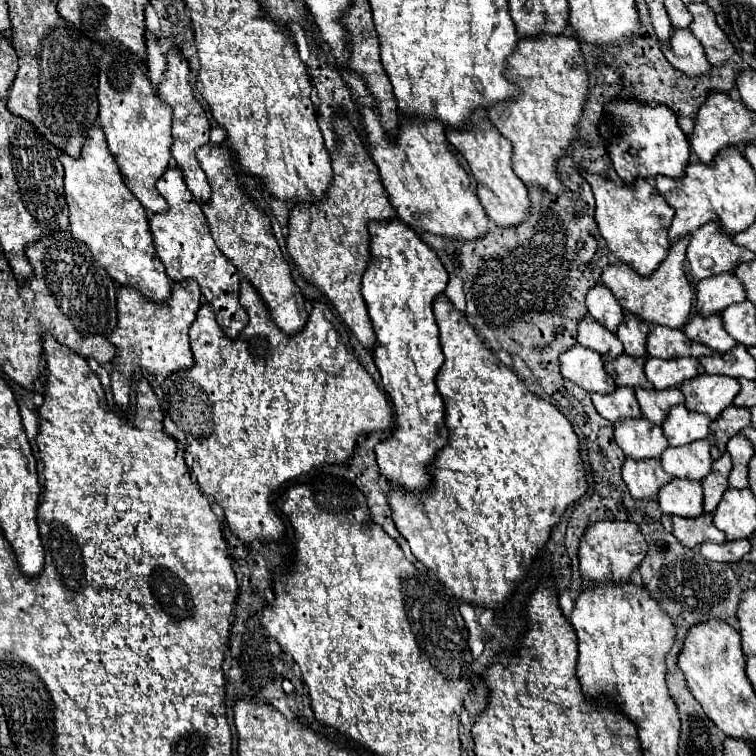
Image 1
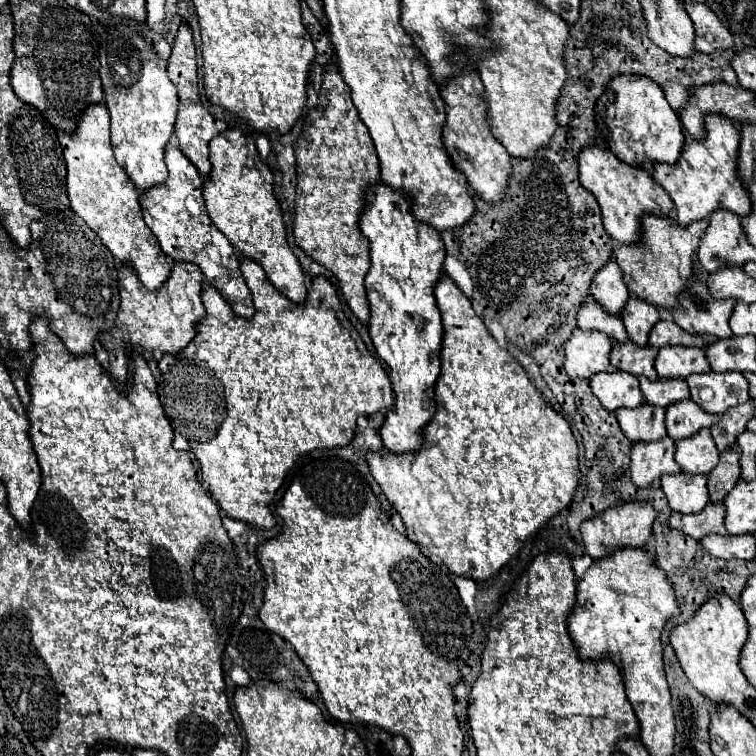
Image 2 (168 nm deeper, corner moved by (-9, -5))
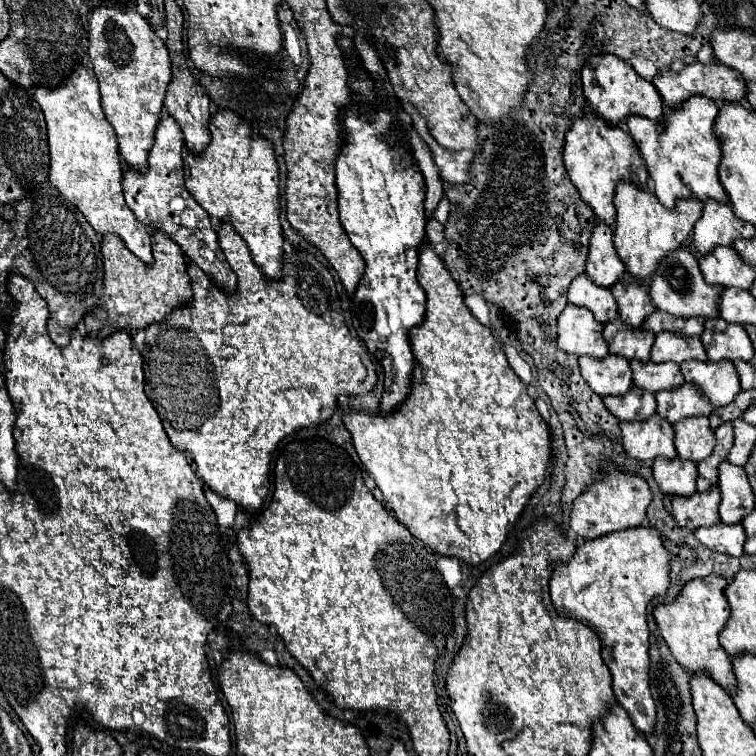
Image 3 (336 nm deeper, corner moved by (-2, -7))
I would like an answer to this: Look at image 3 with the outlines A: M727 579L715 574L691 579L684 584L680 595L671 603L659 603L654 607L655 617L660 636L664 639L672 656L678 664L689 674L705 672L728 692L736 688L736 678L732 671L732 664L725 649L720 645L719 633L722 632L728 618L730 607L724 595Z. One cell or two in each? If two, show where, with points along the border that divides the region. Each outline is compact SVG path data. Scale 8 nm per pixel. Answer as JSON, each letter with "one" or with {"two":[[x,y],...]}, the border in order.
{"A":"one"}

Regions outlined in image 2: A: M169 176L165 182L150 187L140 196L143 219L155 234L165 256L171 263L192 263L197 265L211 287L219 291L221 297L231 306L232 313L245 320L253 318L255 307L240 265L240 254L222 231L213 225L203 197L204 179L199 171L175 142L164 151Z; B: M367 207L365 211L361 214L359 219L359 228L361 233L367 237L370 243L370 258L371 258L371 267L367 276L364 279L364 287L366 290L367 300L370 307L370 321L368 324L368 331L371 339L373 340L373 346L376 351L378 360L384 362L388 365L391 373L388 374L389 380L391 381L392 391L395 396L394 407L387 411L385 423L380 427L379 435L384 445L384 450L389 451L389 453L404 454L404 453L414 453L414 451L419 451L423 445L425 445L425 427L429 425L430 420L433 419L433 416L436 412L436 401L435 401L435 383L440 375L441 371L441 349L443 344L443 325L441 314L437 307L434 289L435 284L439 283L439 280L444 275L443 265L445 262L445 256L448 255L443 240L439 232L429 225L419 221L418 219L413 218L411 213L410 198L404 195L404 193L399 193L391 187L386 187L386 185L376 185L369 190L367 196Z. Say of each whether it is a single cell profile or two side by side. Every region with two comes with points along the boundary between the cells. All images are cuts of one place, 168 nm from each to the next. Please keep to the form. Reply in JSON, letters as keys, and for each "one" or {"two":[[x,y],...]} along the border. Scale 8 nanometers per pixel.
{"A":"one","B":"one"}

